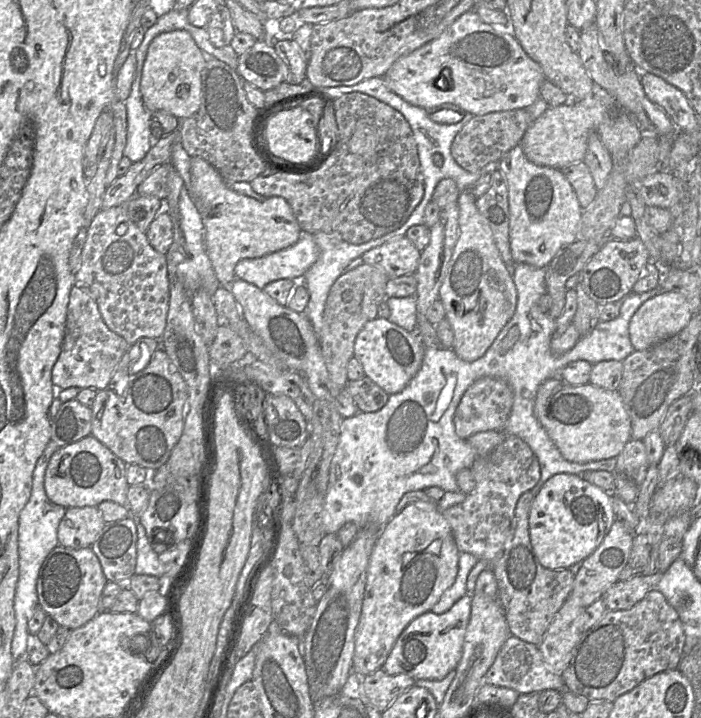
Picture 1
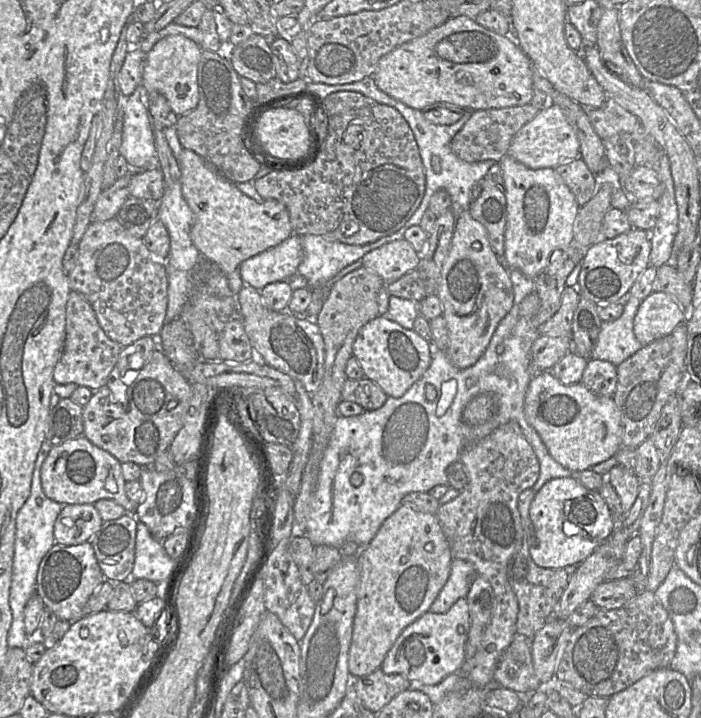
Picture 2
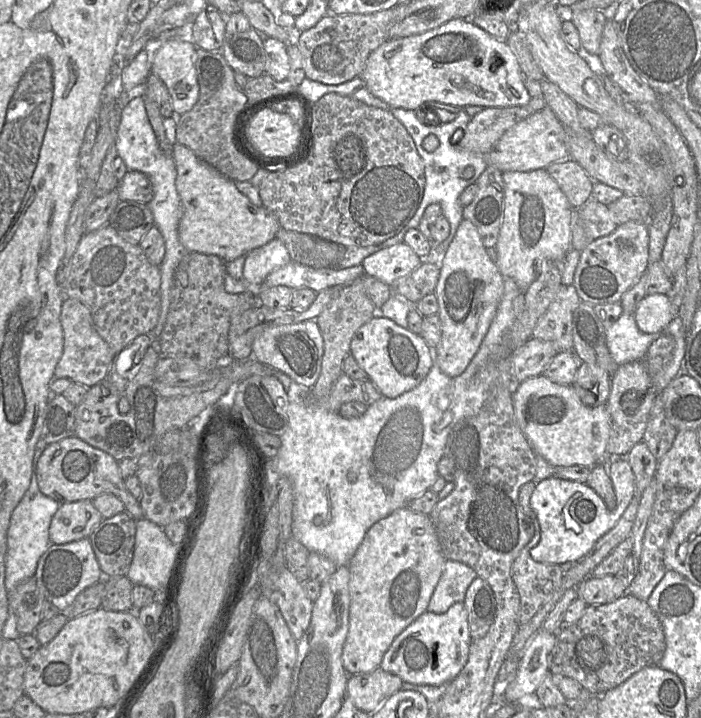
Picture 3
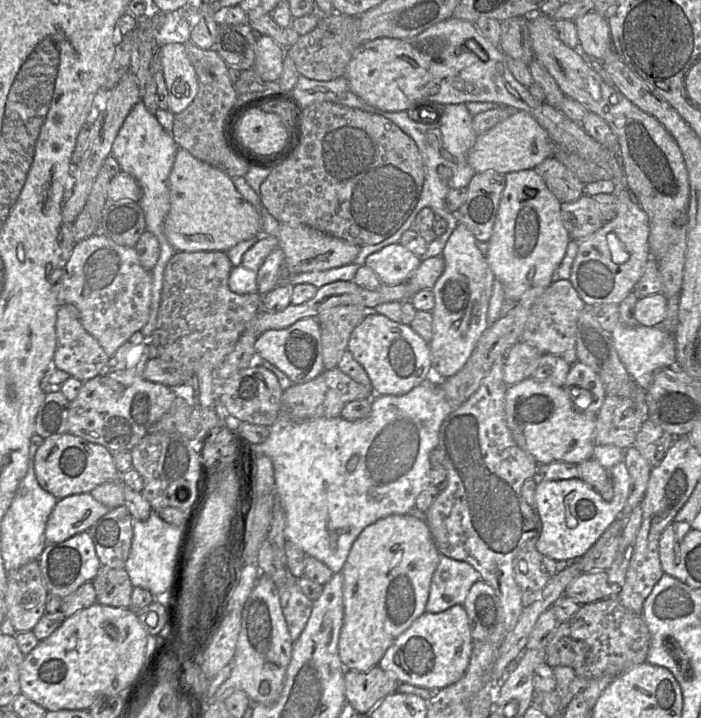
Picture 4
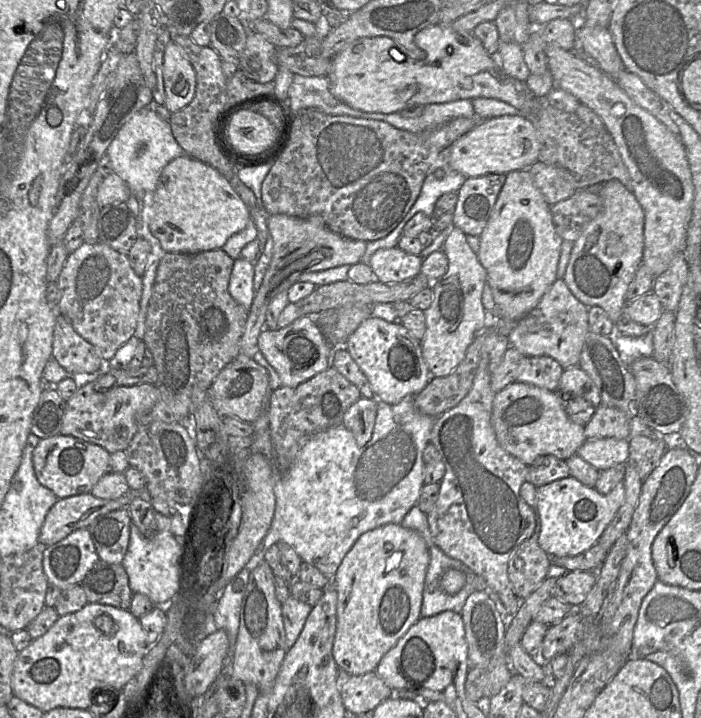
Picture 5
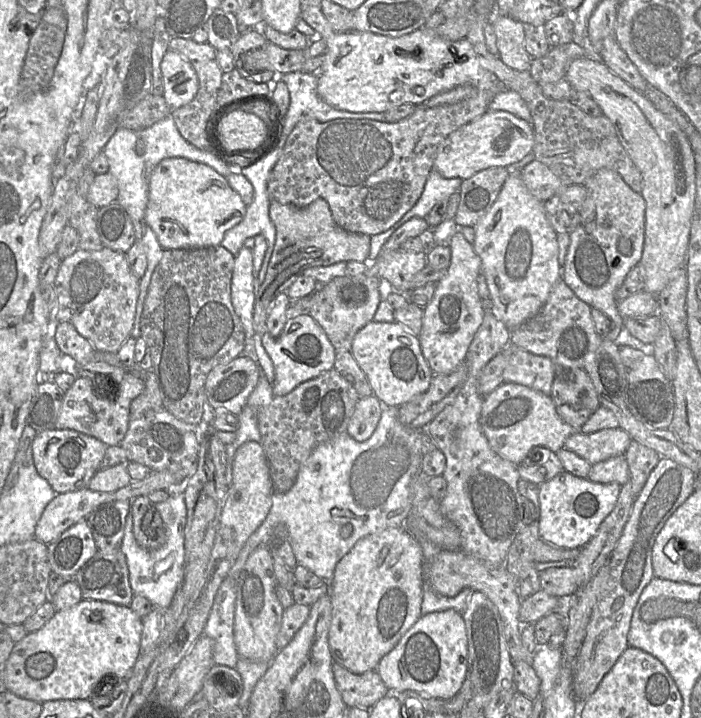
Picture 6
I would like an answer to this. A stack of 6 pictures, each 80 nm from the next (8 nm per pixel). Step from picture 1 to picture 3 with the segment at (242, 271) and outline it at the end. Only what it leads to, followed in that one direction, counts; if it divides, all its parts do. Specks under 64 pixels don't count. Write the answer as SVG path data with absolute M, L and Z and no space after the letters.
M274 238L247 254L243 278L251 284L261 285L271 272L290 262L291 257L285 244L278 238Z

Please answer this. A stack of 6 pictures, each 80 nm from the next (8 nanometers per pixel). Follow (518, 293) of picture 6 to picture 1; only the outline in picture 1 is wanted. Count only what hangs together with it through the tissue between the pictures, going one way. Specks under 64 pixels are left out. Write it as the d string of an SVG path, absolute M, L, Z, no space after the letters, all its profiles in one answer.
M520 145L498 161L508 185L509 240L515 264L545 268L557 252L577 238L582 208L571 184L561 170L530 162Z

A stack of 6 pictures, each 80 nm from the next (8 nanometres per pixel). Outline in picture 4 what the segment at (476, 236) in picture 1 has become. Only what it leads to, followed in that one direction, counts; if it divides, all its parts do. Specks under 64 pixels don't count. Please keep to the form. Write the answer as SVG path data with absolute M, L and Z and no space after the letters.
M464 224L456 226L442 252L444 271L431 289L435 301L431 311L432 339L428 344L431 367L445 378L455 375L463 368L489 326L487 312L496 278L476 241Z

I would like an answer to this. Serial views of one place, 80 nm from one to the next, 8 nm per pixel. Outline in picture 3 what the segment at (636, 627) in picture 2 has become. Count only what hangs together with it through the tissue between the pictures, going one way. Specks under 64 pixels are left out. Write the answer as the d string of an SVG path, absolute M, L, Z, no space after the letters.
M625 594L614 602L587 605L582 617L571 625L563 625L556 644L549 654L549 672L577 681L583 689L602 695L617 687L630 676L650 665L659 665L666 649L662 624L647 601Z

